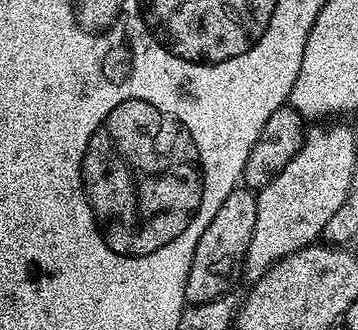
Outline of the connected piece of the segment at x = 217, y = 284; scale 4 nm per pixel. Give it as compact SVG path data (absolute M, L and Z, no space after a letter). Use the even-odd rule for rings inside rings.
M236 189L228 193L224 205L216 209L216 217L208 221L208 229L200 233L192 257L190 272L186 278L186 302L207 303L227 294L237 275L243 274L248 245L252 241L252 229L256 229L256 195L250 189Z

